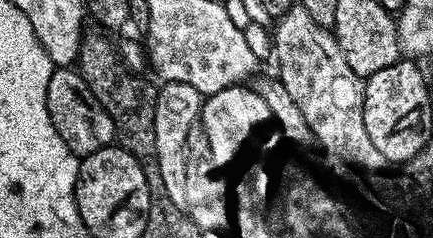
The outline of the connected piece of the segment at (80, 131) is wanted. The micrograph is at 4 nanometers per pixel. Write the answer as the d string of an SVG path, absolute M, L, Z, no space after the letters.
M58 67L48 79L48 91L46 92L46 106L48 115L52 119L52 127L60 139L71 149L75 157L81 159L100 151L106 145L115 144L114 124L100 107L100 99L88 91L88 83L79 75L77 68Z

